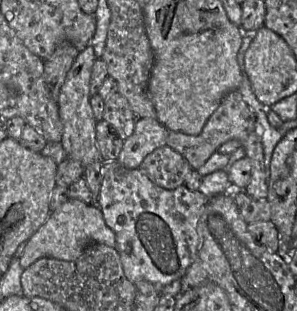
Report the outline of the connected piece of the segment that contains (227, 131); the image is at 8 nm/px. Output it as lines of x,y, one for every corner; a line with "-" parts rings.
237,91
227,93
218,108
209,117
199,135
188,135
181,132
168,130
166,146
180,153
192,169
198,170
218,148
229,140
238,140
246,152
246,157
251,160
252,174
245,193
253,199
266,199
268,196
268,183
264,169
264,151
261,137
256,133
256,118
242,95

